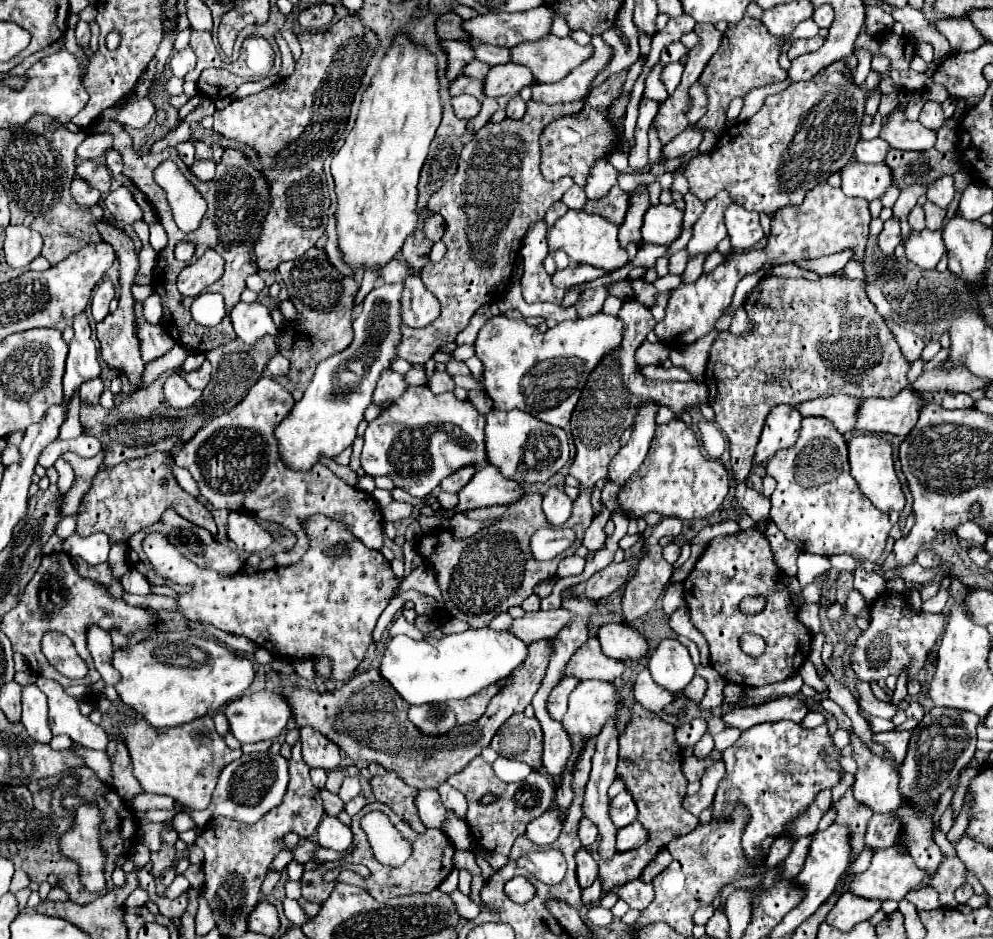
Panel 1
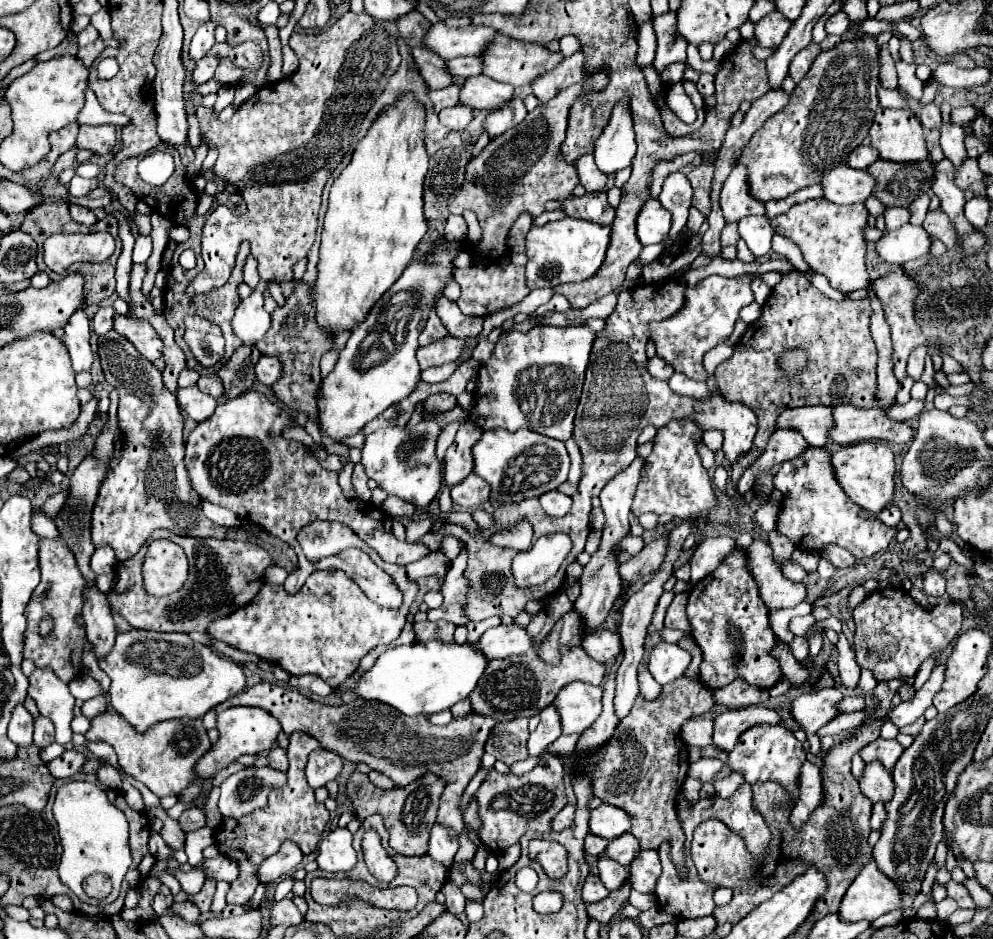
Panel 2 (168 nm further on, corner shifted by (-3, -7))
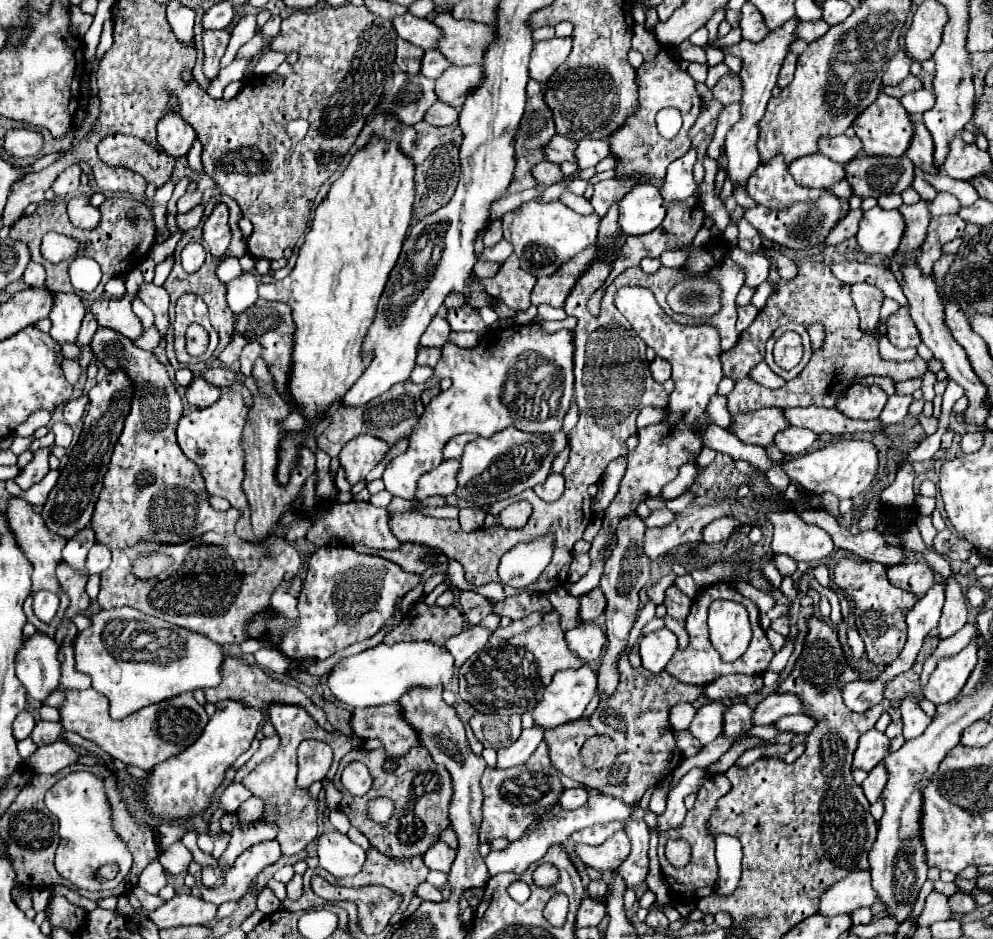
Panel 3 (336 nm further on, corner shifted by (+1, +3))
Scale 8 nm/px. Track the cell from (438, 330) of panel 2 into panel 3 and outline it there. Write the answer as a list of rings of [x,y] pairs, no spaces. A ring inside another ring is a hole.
[[[436,315],[432,319],[432,325],[428,325],[428,329],[424,331],[420,345],[422,347],[442,347],[448,341],[448,333],[450,333],[450,325],[442,315]]]

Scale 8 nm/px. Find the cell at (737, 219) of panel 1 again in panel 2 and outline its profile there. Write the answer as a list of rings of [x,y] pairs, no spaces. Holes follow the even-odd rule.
[[[744,217],[740,219],[740,237],[746,241],[756,257],[764,257],[770,251],[774,229],[766,217]]]

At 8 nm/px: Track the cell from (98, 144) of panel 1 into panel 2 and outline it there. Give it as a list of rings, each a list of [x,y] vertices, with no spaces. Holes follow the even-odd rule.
[[[70,149],[70,151],[66,151],[64,155],[60,155],[58,157],[58,161],[56,161],[56,165],[54,165],[54,169],[52,169],[52,175],[54,177],[58,177],[60,175],[60,171],[64,171],[64,169],[68,169],[68,167],[72,167],[74,163],[84,163],[84,161],[88,161],[92,157],[92,153],[90,151],[80,151],[80,149]]]

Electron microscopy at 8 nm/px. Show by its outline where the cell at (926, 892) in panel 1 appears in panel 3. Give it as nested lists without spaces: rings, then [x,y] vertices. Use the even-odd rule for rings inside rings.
[[[966,893],[950,895],[950,897],[948,897],[948,903],[950,903],[950,909],[952,909],[952,911],[964,911],[964,913],[970,913],[970,911],[976,909],[976,903],[974,903],[972,895],[966,895]]]

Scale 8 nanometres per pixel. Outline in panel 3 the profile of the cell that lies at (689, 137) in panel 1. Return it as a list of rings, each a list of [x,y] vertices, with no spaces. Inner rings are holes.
[[[632,173],[632,175],[626,175],[626,177],[614,177],[614,179],[608,179],[608,181],[600,181],[594,185],[594,195],[592,195],[592,207],[594,211],[604,217],[608,213],[608,209],[614,205],[614,203],[620,203],[622,197],[638,183],[646,183],[642,179],[640,173]]]

